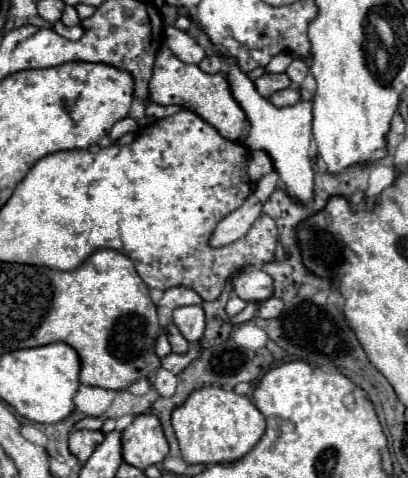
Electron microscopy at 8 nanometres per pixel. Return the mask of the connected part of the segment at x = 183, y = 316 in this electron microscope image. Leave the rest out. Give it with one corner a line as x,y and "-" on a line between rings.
186,305
174,309
174,323
180,333
190,341
196,343
204,333
204,311
202,305

